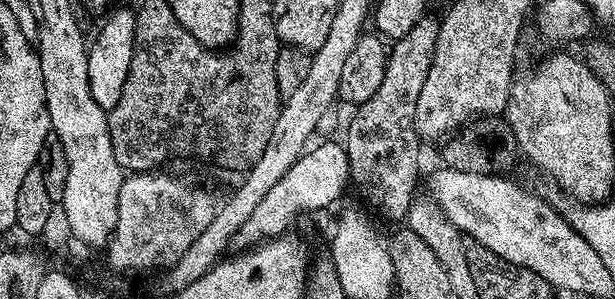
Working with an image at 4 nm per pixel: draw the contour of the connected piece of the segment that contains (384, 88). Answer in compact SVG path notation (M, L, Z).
M420 23L403 35L403 39L392 42L383 83L379 83L371 99L352 110L353 118L343 139L352 184L357 184L365 192L371 204L382 205L389 213L397 213L401 208L402 212L406 208L415 181L419 142L415 107L419 107L419 91L423 91L437 42L436 28L424 27Z

